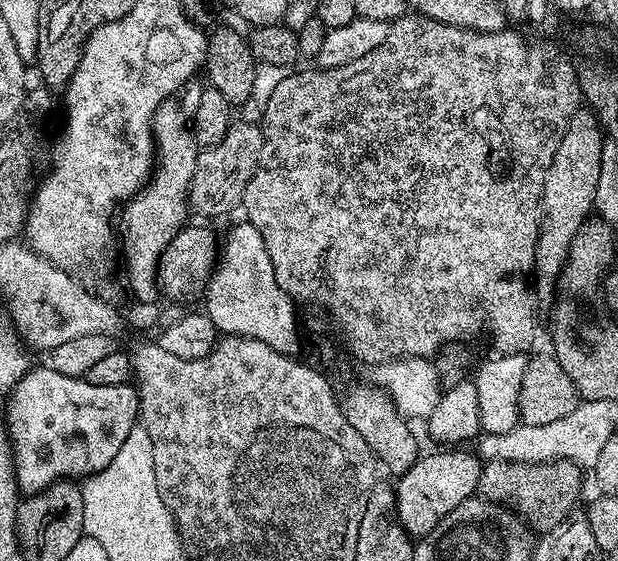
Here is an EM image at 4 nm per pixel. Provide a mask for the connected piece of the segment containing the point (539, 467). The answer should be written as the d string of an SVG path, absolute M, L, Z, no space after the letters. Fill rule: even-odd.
M492 459L483 462L477 494L492 503L512 509L514 514L525 520L535 532L538 530L538 533L545 533L568 518L579 506L578 498L582 495L582 475L584 475L583 468L565 461L509 463ZM498 479L502 483L511 483L514 487L498 487Z

